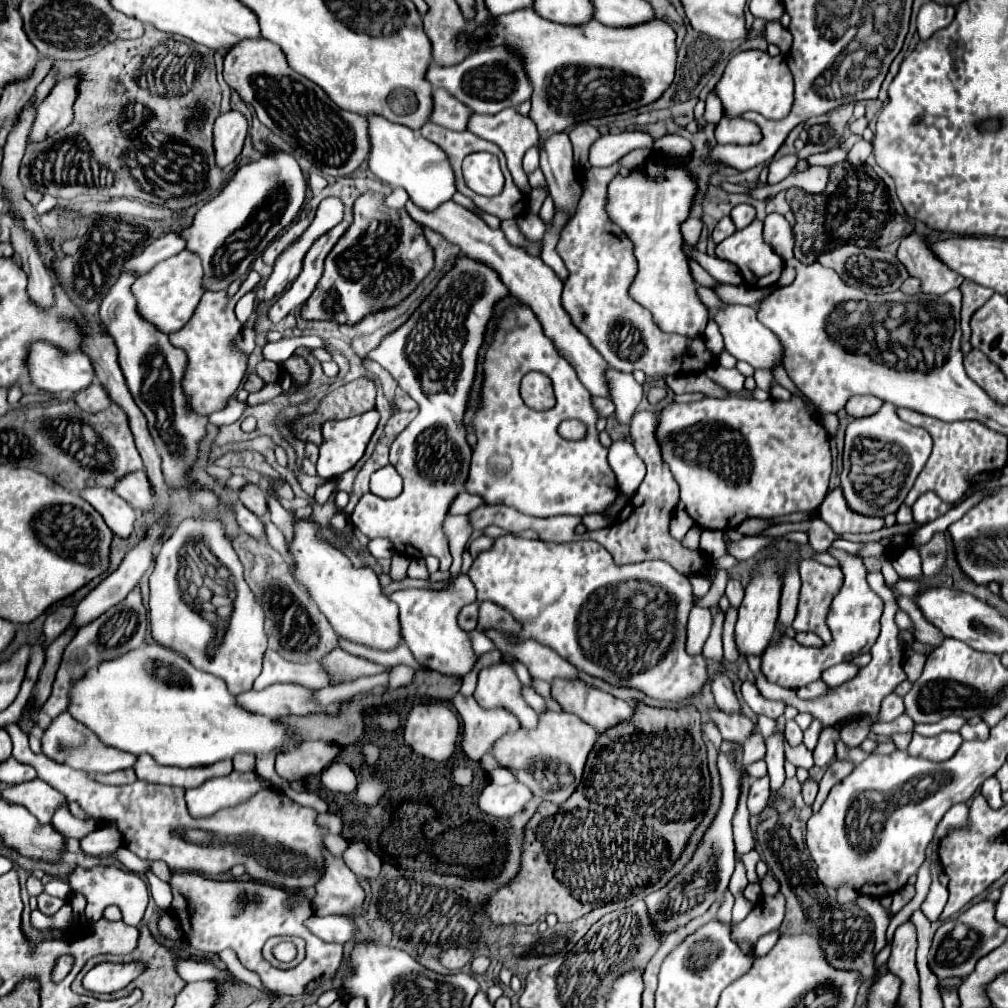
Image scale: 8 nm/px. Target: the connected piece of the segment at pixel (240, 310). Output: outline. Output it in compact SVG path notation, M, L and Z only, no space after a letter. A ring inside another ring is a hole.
M256 285L254 291L249 291L238 301L238 305L236 305L236 317L238 317L240 323L248 321L248 317L250 317L255 309L256 299L260 297L260 293L262 293L262 288ZM254 295L256 295L256 297L254 297Z

